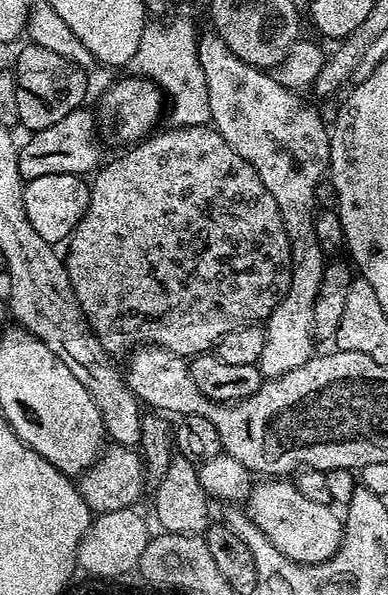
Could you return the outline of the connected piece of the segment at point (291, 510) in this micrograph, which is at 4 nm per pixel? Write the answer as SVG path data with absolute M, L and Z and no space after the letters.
M273 477L250 490L247 500L249 520L291 561L301 564L325 565L340 549L343 519L332 511L330 504L319 504L305 497L296 482L285 477Z

